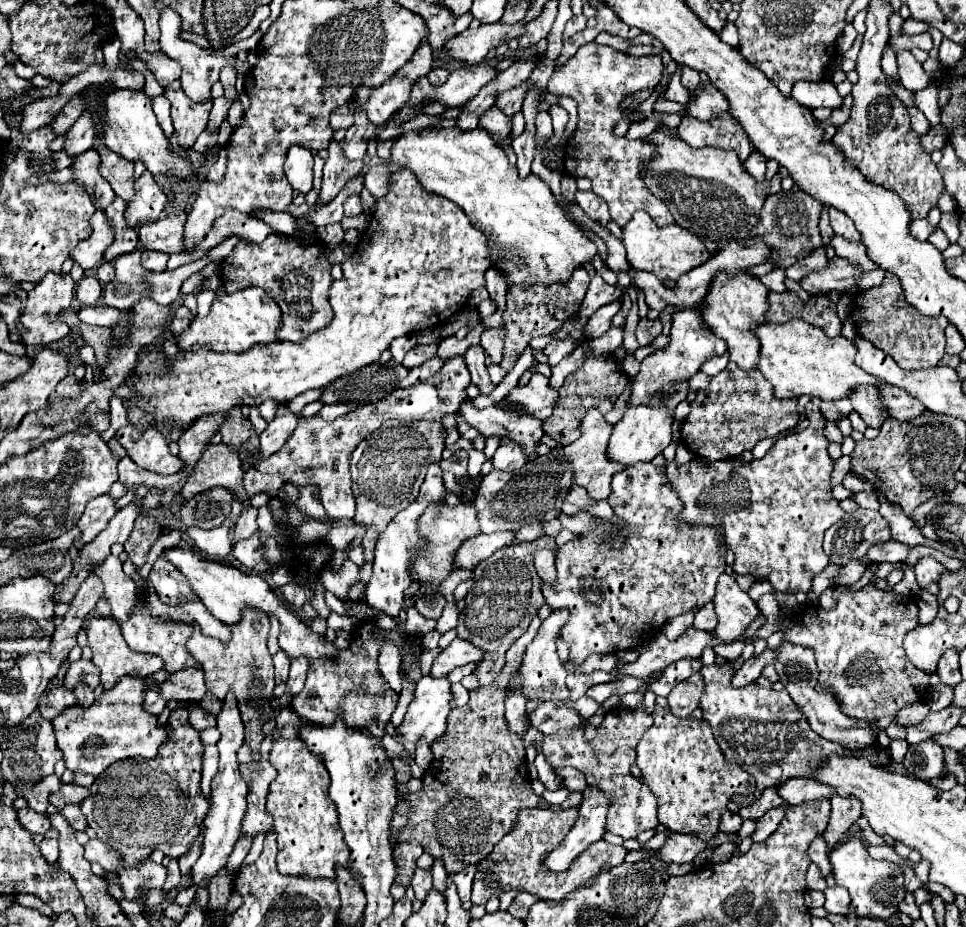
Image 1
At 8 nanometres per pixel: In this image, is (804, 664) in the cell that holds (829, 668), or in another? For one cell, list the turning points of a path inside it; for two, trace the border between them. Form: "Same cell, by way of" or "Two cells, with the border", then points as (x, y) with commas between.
Two cells, with the border (782, 643), (811, 648), (819, 672), (818, 688), (821, 691), (829, 692), (833, 699), (839, 703), (841, 711), (846, 716), (868, 721), (873, 725)

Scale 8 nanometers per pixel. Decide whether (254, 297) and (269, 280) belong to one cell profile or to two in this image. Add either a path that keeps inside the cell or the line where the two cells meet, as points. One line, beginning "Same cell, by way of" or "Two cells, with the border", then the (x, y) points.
Two cells, with the border (226, 293), (234, 293), (250, 286), (263, 288), (281, 310), (281, 325), (276, 332), (277, 341)

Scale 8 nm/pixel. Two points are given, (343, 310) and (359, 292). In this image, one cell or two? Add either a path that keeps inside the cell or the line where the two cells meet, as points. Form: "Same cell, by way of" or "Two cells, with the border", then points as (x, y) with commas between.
Same cell, by way of (346, 302)

